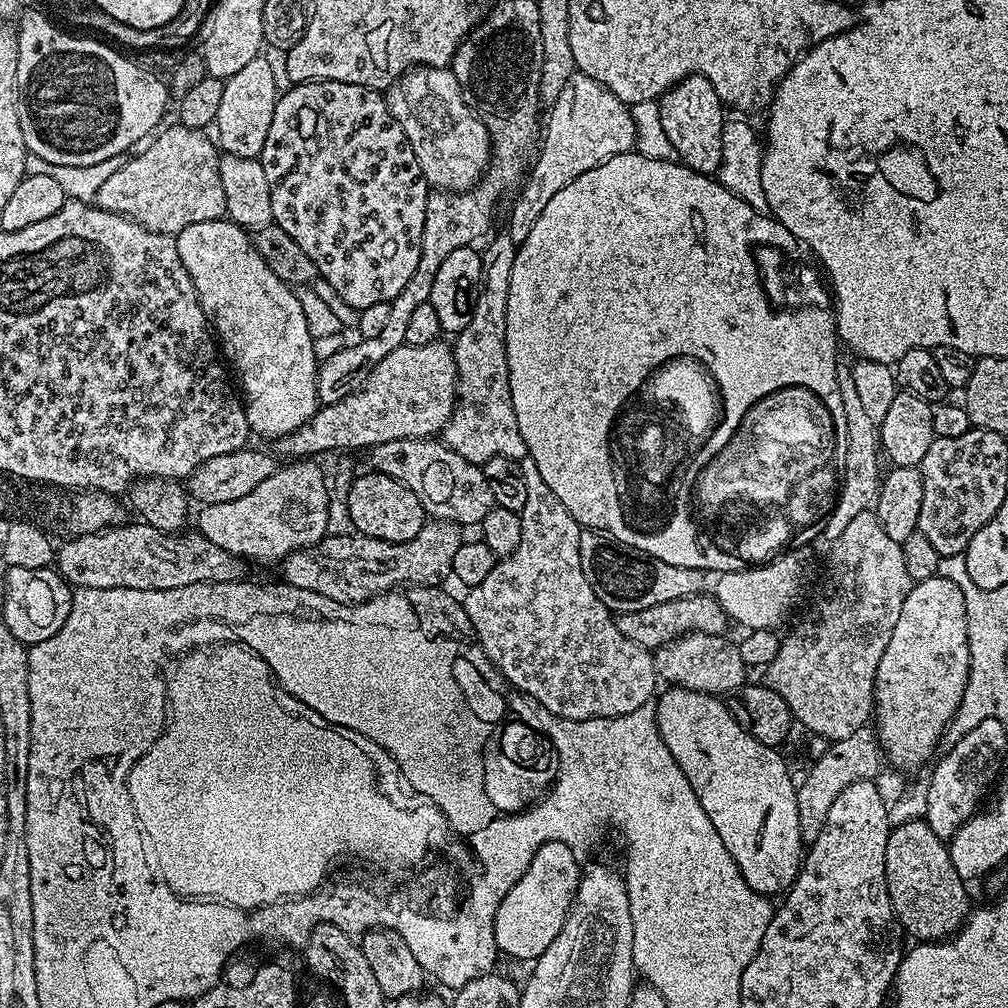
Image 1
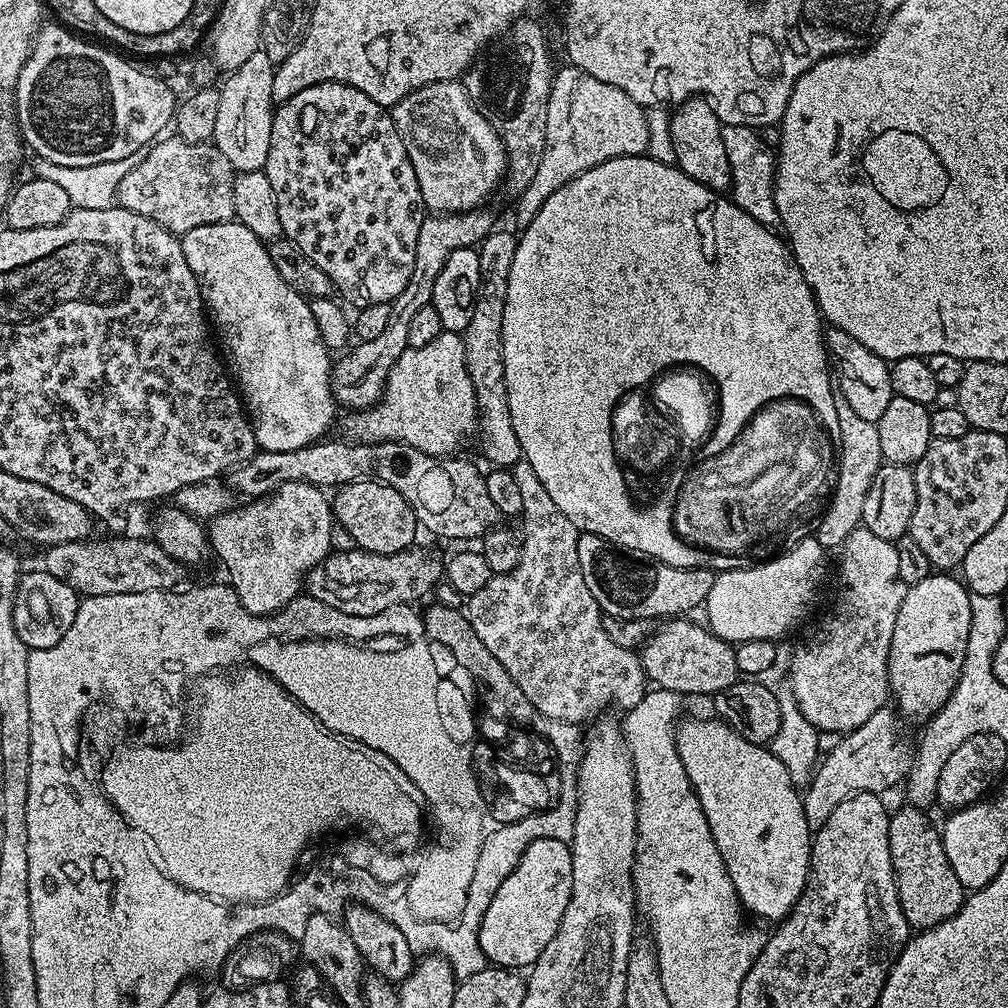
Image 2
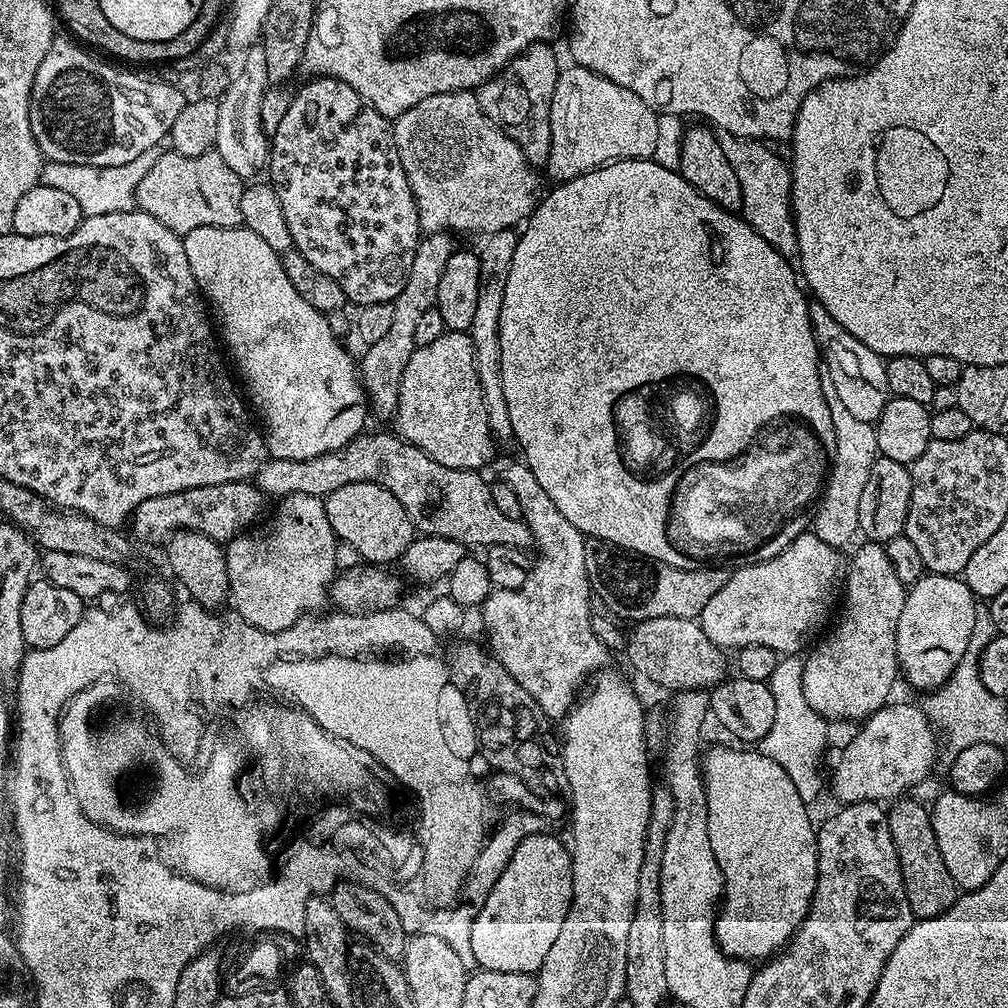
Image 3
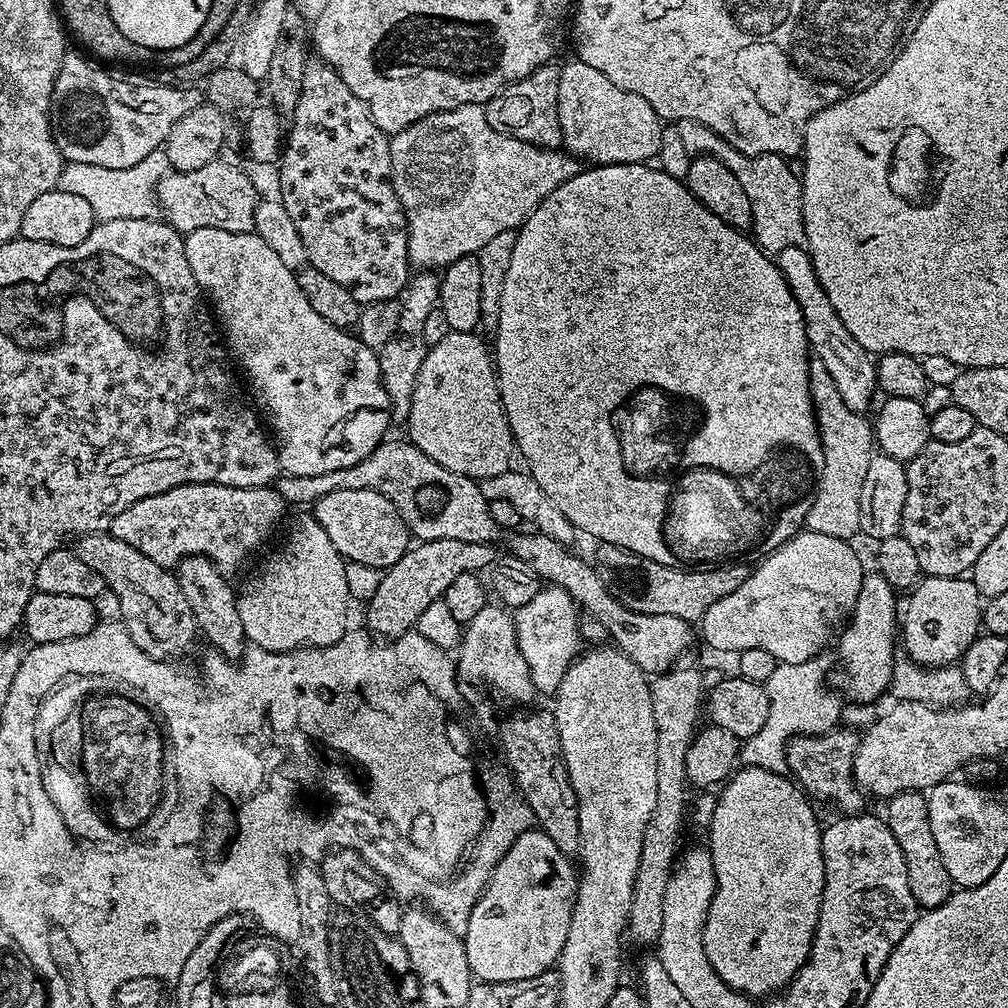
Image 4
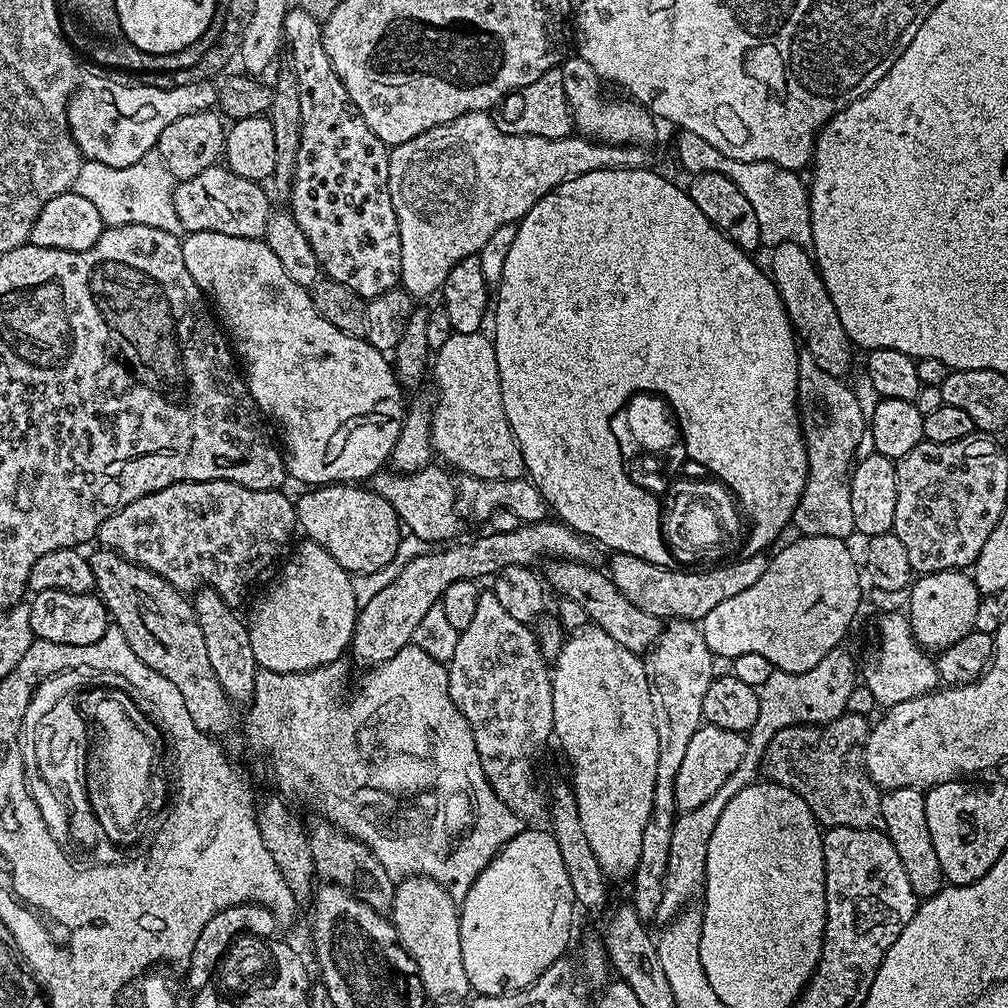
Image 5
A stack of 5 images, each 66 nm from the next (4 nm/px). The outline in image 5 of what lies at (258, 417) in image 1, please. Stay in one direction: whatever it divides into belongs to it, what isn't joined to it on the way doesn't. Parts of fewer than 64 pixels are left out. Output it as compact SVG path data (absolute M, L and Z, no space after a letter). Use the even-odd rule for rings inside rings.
M189 232L181 239L180 245L182 246L182 259L186 261L186 270L190 270L190 278L194 278L201 293L214 305L215 315L246 373L248 389L257 408L269 421L271 421L270 419L276 420L281 434L284 435L282 452L286 457L287 475L291 479L293 476L294 479L308 484L304 486L323 486L341 482L364 482L381 471L389 463L394 446L398 442L400 425L404 423L406 411L406 403L404 404L406 392L396 378L396 369L390 363L389 357L378 351L373 344L369 344L367 339L344 333L336 326L331 325L326 318L322 318L322 315L318 314L318 310L312 304L309 289L298 286L298 282L294 282L294 278L290 278L290 274L286 274L286 270L282 270L282 262L278 262L274 250L270 250L270 246L265 244L263 239L234 238L230 234L218 234L217 232Z

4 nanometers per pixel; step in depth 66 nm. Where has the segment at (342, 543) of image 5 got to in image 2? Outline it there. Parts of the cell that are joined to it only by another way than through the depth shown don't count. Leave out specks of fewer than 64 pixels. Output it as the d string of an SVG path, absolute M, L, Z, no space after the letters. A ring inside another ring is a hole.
M375 478L355 480L339 485L334 495L330 503L335 523L345 528L355 547L374 554L394 554L405 552L417 543L418 525L414 510L410 502L406 502L406 498L402 498L402 494L394 490L394 486Z

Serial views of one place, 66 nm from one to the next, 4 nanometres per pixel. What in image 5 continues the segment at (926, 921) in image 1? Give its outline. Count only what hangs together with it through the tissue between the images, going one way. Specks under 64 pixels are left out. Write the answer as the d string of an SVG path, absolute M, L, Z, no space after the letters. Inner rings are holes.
M890 788L881 795L883 831L888 833L890 842L894 842L894 850L898 850L898 858L902 858L902 866L906 869L906 878L910 878L910 886L917 898L927 898L938 894L946 887L944 871L938 862L938 853L934 851L934 841L930 839L930 826L926 826L926 802L924 792L919 788Z

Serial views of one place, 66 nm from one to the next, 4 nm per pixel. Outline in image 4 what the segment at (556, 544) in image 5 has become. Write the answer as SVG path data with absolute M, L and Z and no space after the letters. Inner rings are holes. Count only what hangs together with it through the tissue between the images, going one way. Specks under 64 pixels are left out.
M454 538L413 543L392 568L379 577L379 584L367 601L368 628L380 638L395 638L413 631L420 615L443 597L446 586L461 574L483 573L496 560L497 549L482 542L458 542Z

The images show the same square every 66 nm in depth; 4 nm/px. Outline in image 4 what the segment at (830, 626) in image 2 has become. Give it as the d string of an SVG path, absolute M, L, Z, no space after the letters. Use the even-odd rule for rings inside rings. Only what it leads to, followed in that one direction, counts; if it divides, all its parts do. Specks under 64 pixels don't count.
M878 574L865 575L864 581L858 590L858 598L854 602L854 606L852 607L850 615L847 617L846 623L843 625L842 631L839 633L838 644L840 640L840 654L838 653L838 671L840 670L841 688L839 688L839 691L843 693L845 697L848 695L849 698L852 699L852 702L856 704L871 704L879 701L881 699L879 696L882 695L883 692L887 693L892 687L892 670L898 658L898 653L896 653L896 648L898 652L898 608L896 612L896 596L898 596L897 589L892 588L890 582L886 582L886 578L882 578Z

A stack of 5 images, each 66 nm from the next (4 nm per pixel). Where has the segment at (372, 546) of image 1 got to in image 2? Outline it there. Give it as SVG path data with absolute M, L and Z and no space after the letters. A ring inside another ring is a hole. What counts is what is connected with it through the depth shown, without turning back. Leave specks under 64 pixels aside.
M413 546L405 552L374 554L355 547L350 552L333 551L323 564L306 573L306 592L315 603L339 612L344 618L377 616L395 604L411 605L420 600L444 576L444 564L436 556Z

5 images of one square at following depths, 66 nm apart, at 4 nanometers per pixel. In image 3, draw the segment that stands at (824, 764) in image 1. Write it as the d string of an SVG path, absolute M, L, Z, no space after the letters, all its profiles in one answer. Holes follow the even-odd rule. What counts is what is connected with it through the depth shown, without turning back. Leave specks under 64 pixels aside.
M889 702L879 708L874 715L860 724L860 733L839 753L840 761L832 772L832 792L840 802L871 800L873 802L891 802L903 797L911 784L920 784L928 776L928 771L936 764L936 744L938 733L931 722L924 717L923 707L912 704Z

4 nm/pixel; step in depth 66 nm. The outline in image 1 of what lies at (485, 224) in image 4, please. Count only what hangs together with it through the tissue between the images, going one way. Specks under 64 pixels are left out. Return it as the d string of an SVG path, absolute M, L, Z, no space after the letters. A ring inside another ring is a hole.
M417 66L405 72L391 88L387 89L386 99L390 114L398 122L398 126L402 126L414 150L414 158L418 158L420 175L425 184L445 192L465 192L480 181L488 168L488 160L492 156L492 139L488 137L484 121L460 95L458 78L454 78L451 67Z

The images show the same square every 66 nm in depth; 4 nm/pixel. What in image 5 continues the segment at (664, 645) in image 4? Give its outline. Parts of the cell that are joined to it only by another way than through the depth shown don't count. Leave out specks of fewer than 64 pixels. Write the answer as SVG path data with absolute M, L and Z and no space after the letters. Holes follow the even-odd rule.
M549 560L543 565L542 576L551 591L553 588L561 597L573 599L574 602L583 606L587 619L595 627L606 630L606 634L610 634L610 638L614 638L614 642L626 646L626 650L631 652L647 653L660 637L661 617L651 616L638 610L638 606L634 606L634 602L630 602L630 598L626 598L626 594L622 594L622 590L618 590L618 586L614 586L612 577L601 569L600 573L598 569L599 567L579 564L573 560Z

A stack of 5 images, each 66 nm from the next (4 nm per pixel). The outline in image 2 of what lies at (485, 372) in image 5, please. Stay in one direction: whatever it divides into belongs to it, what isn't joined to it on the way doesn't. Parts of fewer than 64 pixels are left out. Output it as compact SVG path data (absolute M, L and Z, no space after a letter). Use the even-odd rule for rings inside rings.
M443 331L426 346L408 348L388 372L384 395L375 404L347 414L345 437L357 444L398 442L441 458L459 453L460 443L477 431L480 414L474 382L466 366L463 335Z

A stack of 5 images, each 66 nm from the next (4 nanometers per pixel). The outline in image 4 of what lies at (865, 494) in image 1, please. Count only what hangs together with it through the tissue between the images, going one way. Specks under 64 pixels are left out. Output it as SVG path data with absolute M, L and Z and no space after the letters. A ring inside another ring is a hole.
M820 360L811 366L813 391L817 404L820 404L827 453L818 469L812 500L802 516L803 527L810 532L830 534L830 538L851 541L852 535L860 532L858 498L862 494L862 478L866 478L866 466L870 466L870 458L874 454L874 428L867 415L850 410L850 406L842 402L838 386L834 386L830 374L826 374L826 366L822 366Z

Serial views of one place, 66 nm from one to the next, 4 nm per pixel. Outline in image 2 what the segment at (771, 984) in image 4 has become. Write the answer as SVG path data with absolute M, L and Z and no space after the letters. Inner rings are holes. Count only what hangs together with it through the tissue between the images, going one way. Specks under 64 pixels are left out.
M684 718L679 721L676 729L676 745L678 746L679 757L682 758L682 766L686 766L686 774L698 794L698 802L702 802L702 810L706 814L706 822L710 826L710 834L714 834L714 842L726 862L726 868L730 874L730 878L734 882L734 890L738 894L743 911L745 913L753 912L754 915L761 916L764 920L779 922L788 915L788 911L798 902L798 898L808 881L808 871L810 870L812 837L814 832L813 829L808 827L808 823L806 822L801 793L798 791L797 785L793 784L786 766L778 760L772 752L771 747L750 742L746 738L742 738L742 734L738 734L730 725L725 724L723 720L719 718L711 719L687 720L687 718Z

